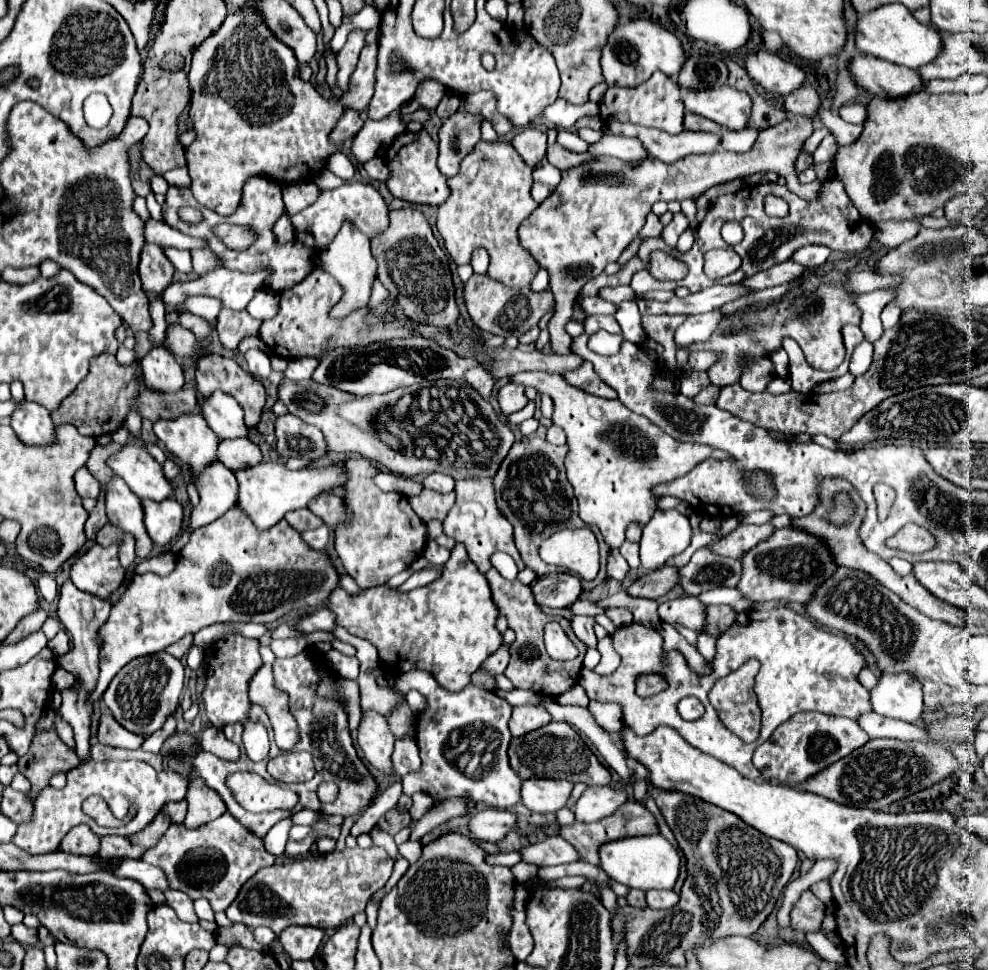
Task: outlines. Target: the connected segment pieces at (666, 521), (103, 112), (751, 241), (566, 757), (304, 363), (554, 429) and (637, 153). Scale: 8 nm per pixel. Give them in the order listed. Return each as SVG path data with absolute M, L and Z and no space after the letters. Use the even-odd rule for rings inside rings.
M656 511L642 529L640 561L646 569L658 569L672 555L682 553L692 539L686 515L678 511Z
M94 93L84 101L84 117L90 127L106 127L112 117L112 107L104 93Z
M832 175L830 181L822 181L822 191L816 199L812 201L806 201L794 193L788 191L788 187L784 185L778 185L774 181L770 183L760 183L760 185L748 185L736 193L730 193L730 195L720 195L714 205L710 205L710 211L704 219L704 223L700 225L698 233L696 233L696 241L692 245L692 249L688 253L680 253L678 249L666 245L662 241L662 237L650 237L650 239L644 239L638 247L638 253L636 257L640 257L642 261L648 261L648 255L650 251L654 249L662 249L666 253L670 253L672 257L680 257L686 265L688 265L688 275L682 279L682 281L656 281L650 273L648 277L632 277L630 281L630 287L636 291L636 293L646 293L650 289L676 289L676 287L688 287L692 293L700 291L700 289L706 289L706 287L712 287L714 283L722 283L722 279L718 281L712 281L704 275L702 271L702 255L704 251L708 249L714 249L714 247L724 247L724 249L730 249L730 245L726 245L720 237L720 227L722 223L730 221L730 219L736 219L740 223L744 223L744 239L742 243L734 245L732 249L742 257L742 267L734 273L734 275L728 275L724 277L726 281L740 281L744 277L750 277L758 271L764 271L780 261L786 261L796 249L804 247L804 245L824 245L832 251L840 251L844 255L862 255L866 253L868 249L872 249L872 241L874 241L874 227L864 221L860 217L860 221L854 221L852 219L854 215L854 205L852 201L848 199L846 191L844 191L844 185L840 181L838 175ZM766 193L774 193L774 195L780 195L788 205L790 205L790 213L786 217L768 217L764 213L764 195ZM696 273L702 273L702 281L696 283Z
M550 721L548 725L512 739L508 749L510 765L518 773L520 779L528 777L546 777L546 779L566 779L572 783L586 783L586 785L610 785L610 771L596 759L584 739L568 725Z
M314 357L292 359L288 363L288 369L284 371L284 377L288 377L288 379L310 379L316 365L318 365L318 359L314 359Z
M552 425L546 433L546 441L552 443L552 445L564 445L566 443L566 437L564 437L564 431L558 427L558 425Z
M604 135L600 141L592 143L588 149L590 155L594 157L616 157L622 161L640 161L648 159L648 153L644 153L644 147L640 141L630 139L630 137L616 137L616 135Z

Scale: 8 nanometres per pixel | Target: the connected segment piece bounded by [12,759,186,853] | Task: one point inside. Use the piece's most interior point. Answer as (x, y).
(56, 811)

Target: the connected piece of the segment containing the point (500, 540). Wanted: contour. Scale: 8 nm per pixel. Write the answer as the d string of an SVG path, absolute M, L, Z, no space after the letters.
M460 479L456 481L454 487L458 499L454 503L454 507L450 509L448 517L444 519L444 533L460 543L466 545L470 559L478 565L480 573L486 573L490 569L490 555L496 551L504 551L508 553L518 569L524 569L522 557L514 545L514 537L512 537L512 525L508 523L508 519L500 513L500 509L496 507L494 501L494 487L492 487L492 479Z

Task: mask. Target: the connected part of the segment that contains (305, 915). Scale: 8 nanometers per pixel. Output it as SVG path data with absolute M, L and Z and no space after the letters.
M380 847L342 849L324 857L298 857L288 863L274 863L270 867L262 867L242 885L238 897L226 909L226 915L234 923L242 923L242 917L250 917L252 923L268 923L276 935L292 923L336 929L338 925L350 921L356 913L364 911L370 895L386 885L392 875L392 867L394 859L390 859Z

